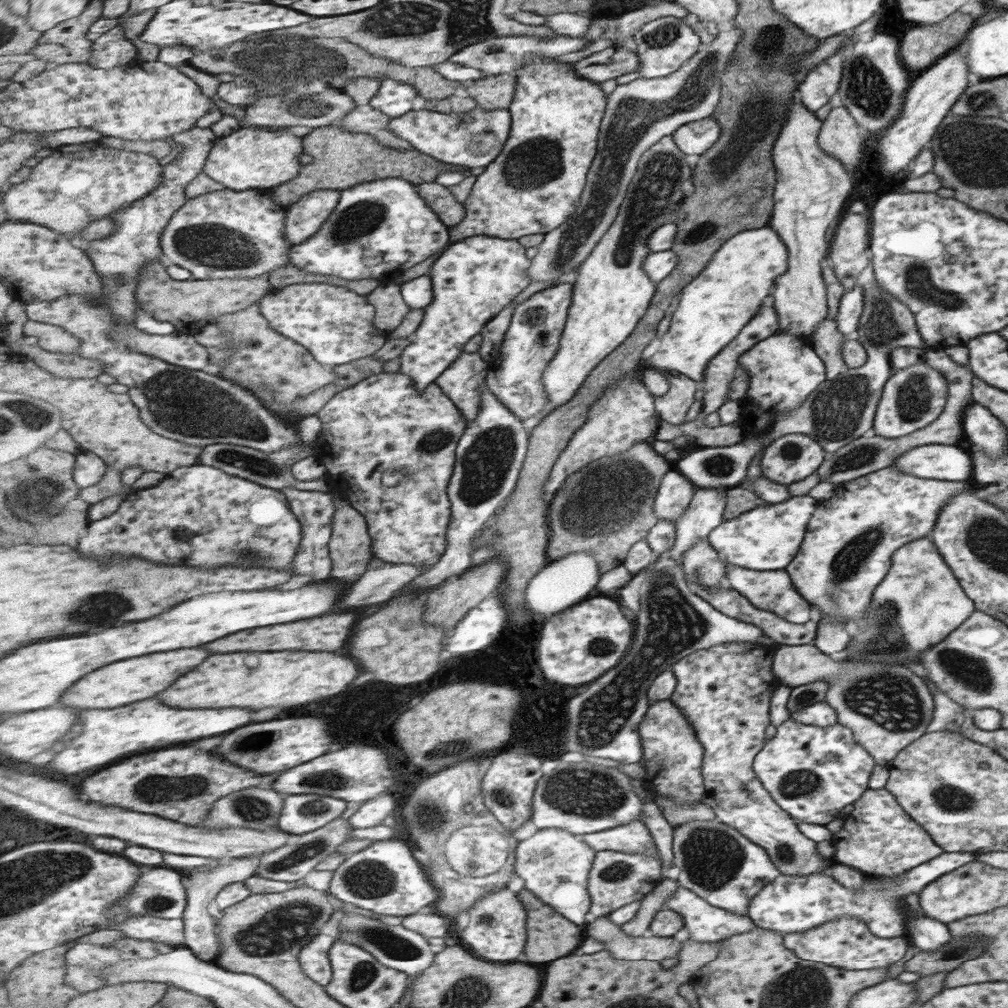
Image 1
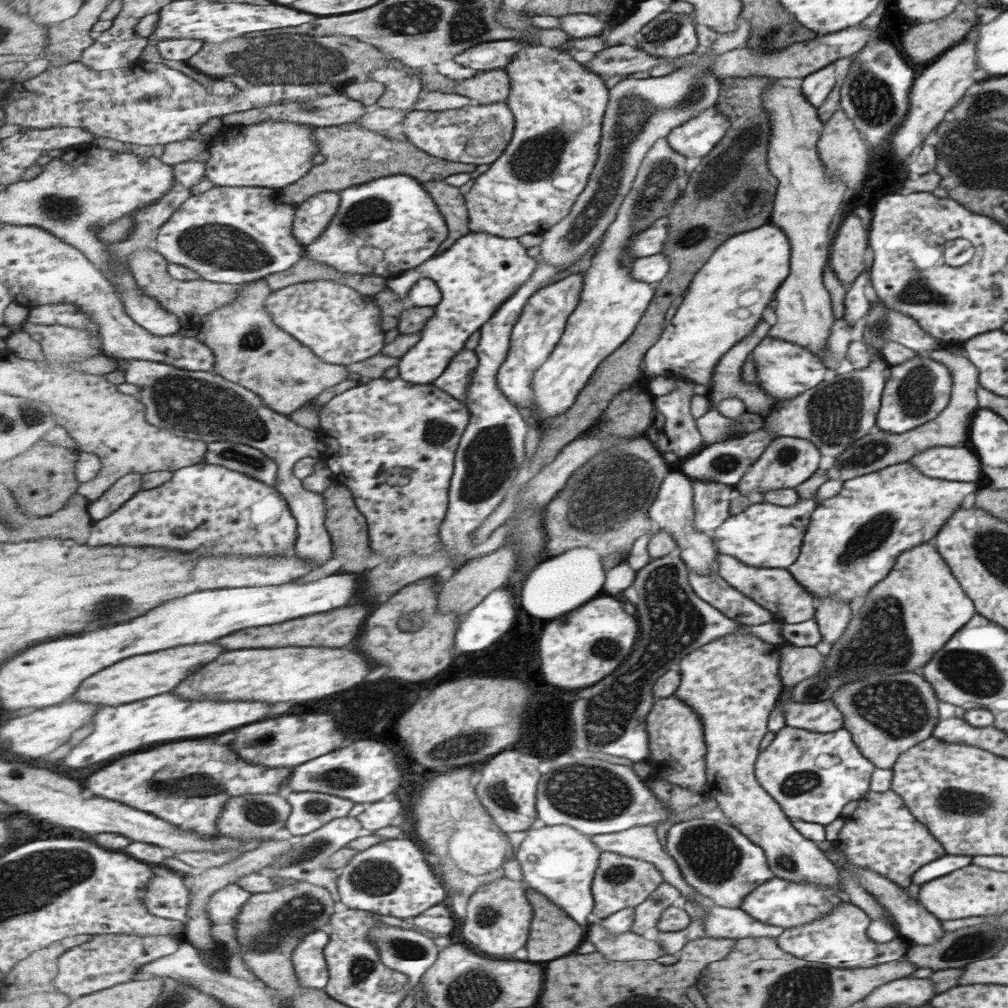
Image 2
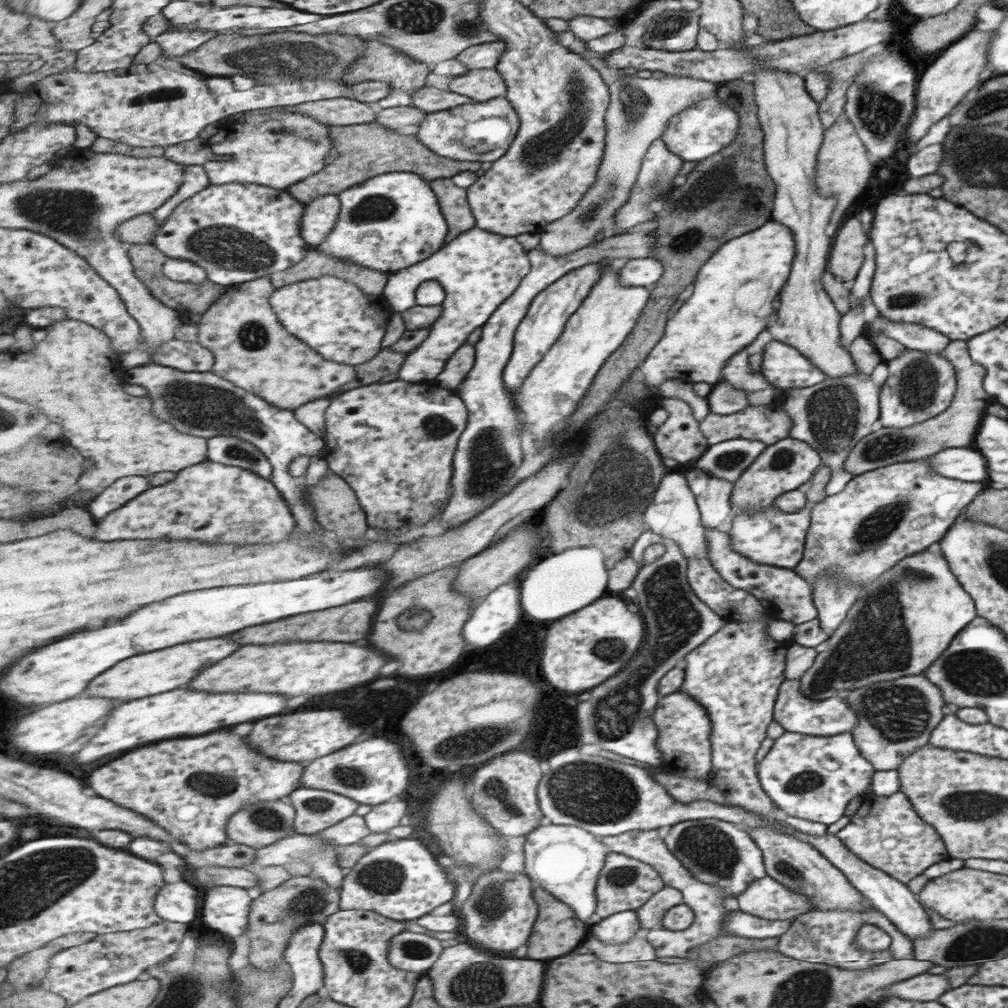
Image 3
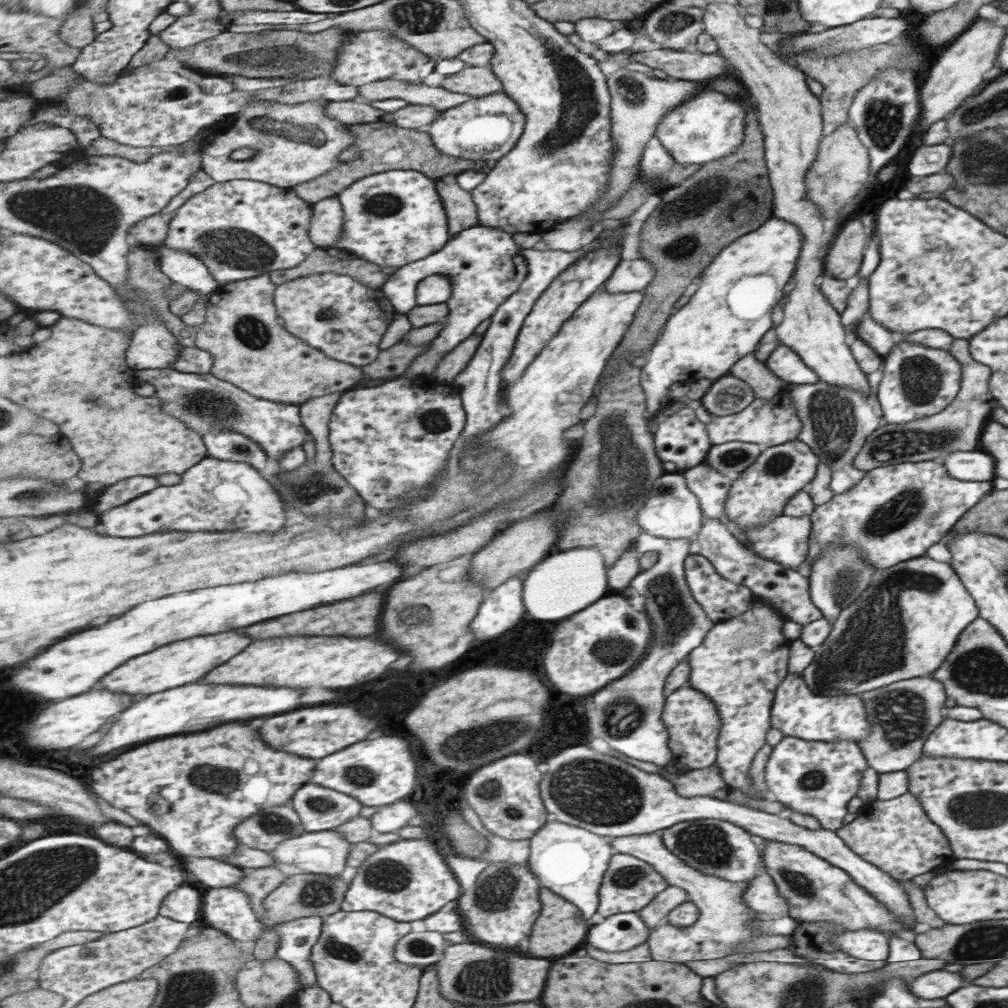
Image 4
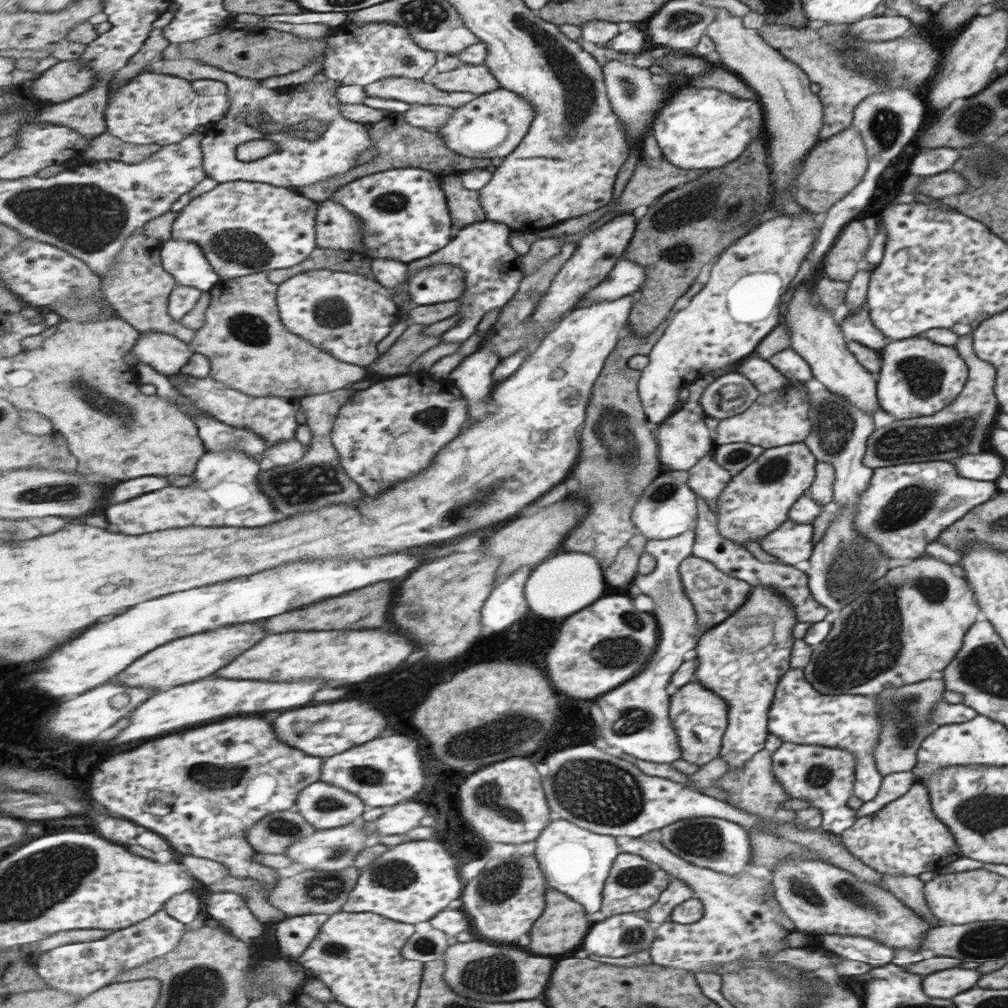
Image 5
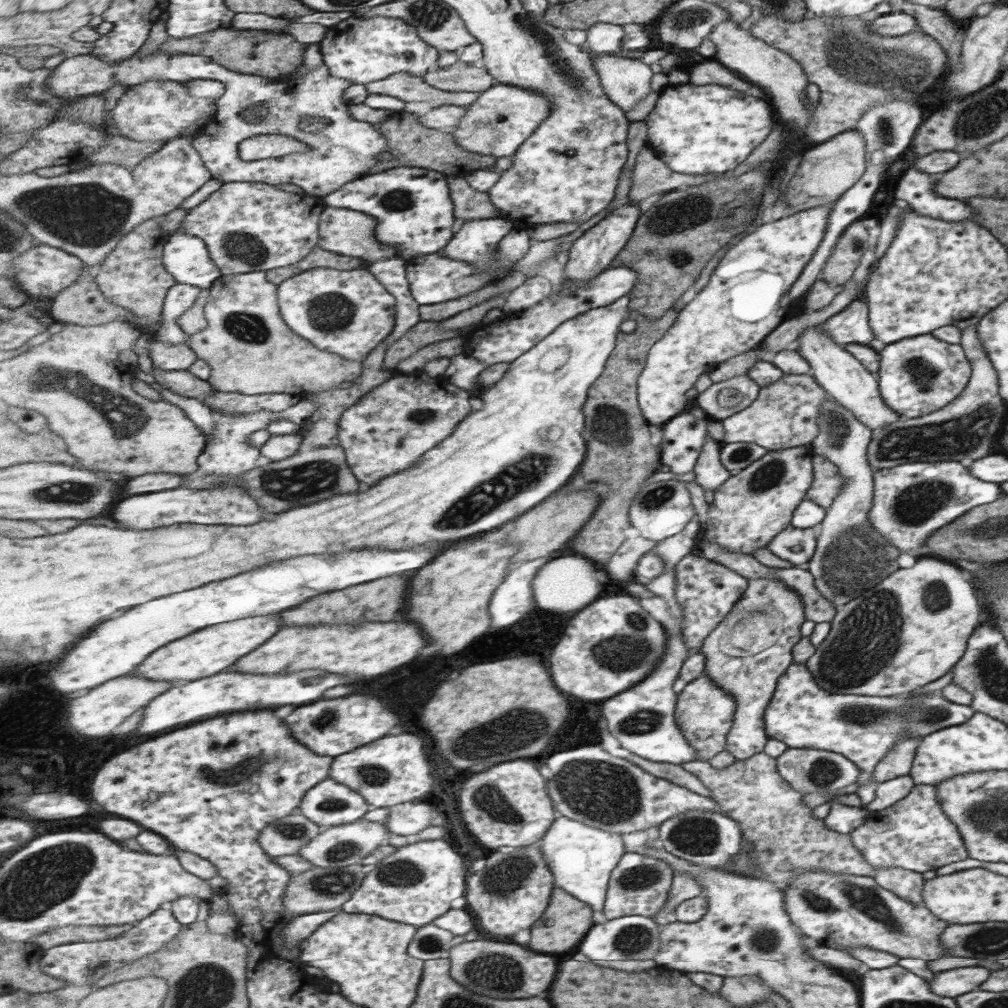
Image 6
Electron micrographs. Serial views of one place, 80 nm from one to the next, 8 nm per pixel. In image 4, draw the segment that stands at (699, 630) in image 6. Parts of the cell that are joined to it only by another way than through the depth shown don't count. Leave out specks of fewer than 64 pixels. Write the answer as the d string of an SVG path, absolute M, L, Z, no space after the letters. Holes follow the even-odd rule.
M694 552L688 554L683 561L683 575L693 601L703 610L706 617L715 623L747 612L755 602L755 596L749 589L721 578L706 558Z

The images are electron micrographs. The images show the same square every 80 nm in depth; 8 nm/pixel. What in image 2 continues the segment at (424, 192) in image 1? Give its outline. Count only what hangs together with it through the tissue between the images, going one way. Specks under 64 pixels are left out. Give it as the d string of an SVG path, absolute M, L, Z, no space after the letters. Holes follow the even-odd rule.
M429 181L424 185L438 204L450 231L447 240L437 250L436 256L445 252L456 240L472 232L469 230L470 214L466 195L457 186L451 186L444 181Z

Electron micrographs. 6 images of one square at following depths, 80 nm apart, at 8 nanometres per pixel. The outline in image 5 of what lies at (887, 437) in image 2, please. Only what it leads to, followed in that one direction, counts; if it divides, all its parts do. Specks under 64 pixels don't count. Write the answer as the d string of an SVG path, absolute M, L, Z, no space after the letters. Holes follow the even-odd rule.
M963 335L954 345L967 366L967 378L961 392L935 414L907 420L894 419L891 423L875 429L866 442L862 463L869 468L909 464L917 461L952 462L962 454L979 454L983 442L988 440L990 429L999 413L998 402L993 392L995 369L981 360L973 350L972 335Z

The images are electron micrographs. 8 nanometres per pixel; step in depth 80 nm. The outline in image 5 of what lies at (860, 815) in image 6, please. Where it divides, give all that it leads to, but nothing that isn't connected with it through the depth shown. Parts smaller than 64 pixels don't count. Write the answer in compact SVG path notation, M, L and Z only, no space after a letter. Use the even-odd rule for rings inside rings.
M782 742L781 746L771 753L773 774L780 787L790 798L802 798L809 801L810 806L820 810L820 827L828 833L839 835L848 830L856 822L855 811L848 807L847 800L855 790L856 757L852 752L840 748L827 748L826 746L809 746L808 744L793 744Z

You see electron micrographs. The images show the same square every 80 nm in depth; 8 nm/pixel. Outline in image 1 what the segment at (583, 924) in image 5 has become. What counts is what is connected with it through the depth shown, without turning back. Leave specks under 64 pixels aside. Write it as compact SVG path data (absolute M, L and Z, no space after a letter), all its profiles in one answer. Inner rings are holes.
M527 888L518 893L518 897L524 902L529 916L529 944L527 944L527 956L529 962L541 964L541 962L553 962L557 958L569 956L583 943L583 928L567 920L563 914L555 912L551 906L547 906L541 897Z

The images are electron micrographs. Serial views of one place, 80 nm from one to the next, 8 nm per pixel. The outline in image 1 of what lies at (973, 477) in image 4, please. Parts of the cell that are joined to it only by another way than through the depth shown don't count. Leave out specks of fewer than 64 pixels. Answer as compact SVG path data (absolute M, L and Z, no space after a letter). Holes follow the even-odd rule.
M962 443L917 446L904 452L891 465L922 479L951 482L968 482L972 479L972 460Z

